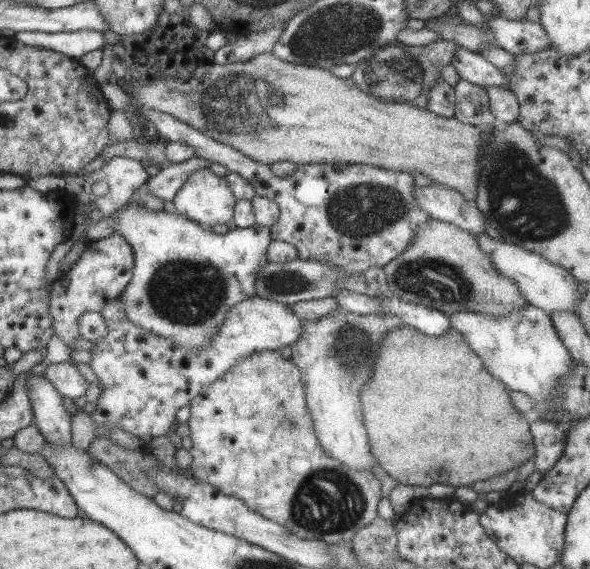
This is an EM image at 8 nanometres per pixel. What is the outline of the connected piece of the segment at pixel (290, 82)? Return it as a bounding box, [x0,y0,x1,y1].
[132,52,488,203]

